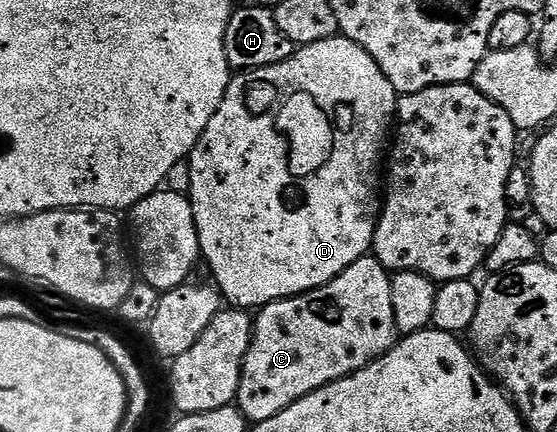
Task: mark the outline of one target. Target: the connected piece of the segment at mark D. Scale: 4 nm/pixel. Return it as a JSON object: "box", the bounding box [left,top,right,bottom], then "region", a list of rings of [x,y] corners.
{"box":[186,34,398,309],"region":[[[336,34],[326,41],[311,43],[293,50],[292,56],[278,65],[259,67],[256,71],[236,73],[231,76],[226,97],[218,105],[218,113],[210,117],[204,135],[196,143],[186,162],[190,165],[190,198],[194,209],[194,221],[198,229],[198,241],[203,262],[212,270],[211,282],[220,292],[223,302],[232,309],[259,309],[279,299],[292,299],[308,291],[318,289],[334,277],[338,277],[354,261],[372,251],[372,238],[376,221],[382,210],[382,167],[380,158],[385,158],[390,128],[398,115],[398,96],[394,85],[386,81],[386,73],[378,69],[378,61],[354,41]]]}

